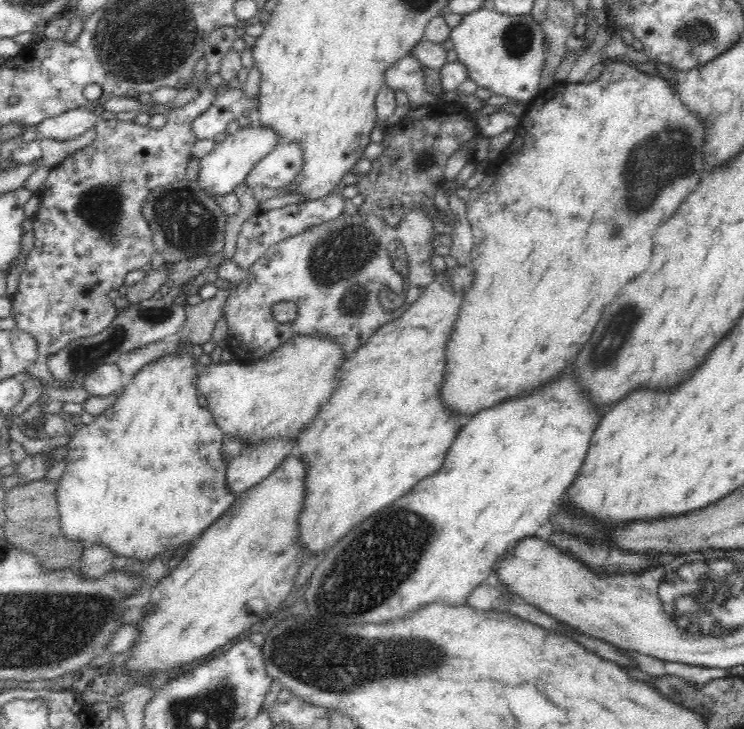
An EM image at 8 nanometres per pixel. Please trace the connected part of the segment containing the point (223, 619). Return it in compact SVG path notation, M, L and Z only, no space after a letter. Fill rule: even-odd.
M288 455L264 481L235 497L230 508L204 529L203 534L185 554L184 560L151 590L150 612L141 623L136 624L140 627L140 638L128 651L130 658L126 667L140 670L144 674L154 674L150 670L162 674L177 664L200 660L279 608L295 588L294 580L306 558L298 529L300 514L304 510L304 496L304 457Z

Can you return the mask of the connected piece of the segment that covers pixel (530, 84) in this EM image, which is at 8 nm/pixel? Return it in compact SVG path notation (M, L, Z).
M484 6L464 14L460 24L451 29L449 39L453 42L457 60L468 71L467 78L480 88L526 105L540 92L545 34L542 22L534 19L531 13L510 16Z

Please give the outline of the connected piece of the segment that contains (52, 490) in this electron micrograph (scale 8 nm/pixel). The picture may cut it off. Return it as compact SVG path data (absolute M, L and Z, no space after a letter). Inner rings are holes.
M48 479L31 480L20 483L6 492L6 524L3 529L4 537L18 550L24 550L36 555L44 567L63 569L68 567L76 569L82 560L86 546L82 541L68 539L59 523L59 510L57 508L56 490L58 481Z

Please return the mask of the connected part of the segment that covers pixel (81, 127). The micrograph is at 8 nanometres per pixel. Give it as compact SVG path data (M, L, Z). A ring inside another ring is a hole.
M85 108L67 110L38 124L38 137L50 138L58 142L76 140L93 128L97 121L98 117L92 110L88 111Z

